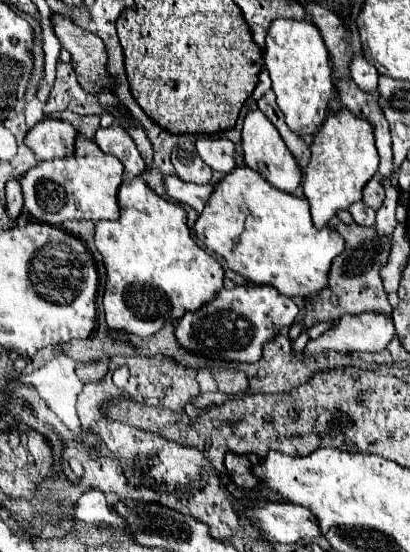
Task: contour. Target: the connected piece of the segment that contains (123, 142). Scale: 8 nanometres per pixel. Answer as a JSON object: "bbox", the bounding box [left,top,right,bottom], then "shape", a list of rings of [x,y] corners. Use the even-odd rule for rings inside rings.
{"bbox":[94,122,144,174],"shape":[[[114,122],[108,128],[98,128],[94,142],[100,146],[102,152],[116,156],[122,164],[124,170],[128,174],[142,174],[144,172],[144,160],[138,154],[134,142],[130,140],[130,136],[126,132],[122,132],[122,128]]]}

